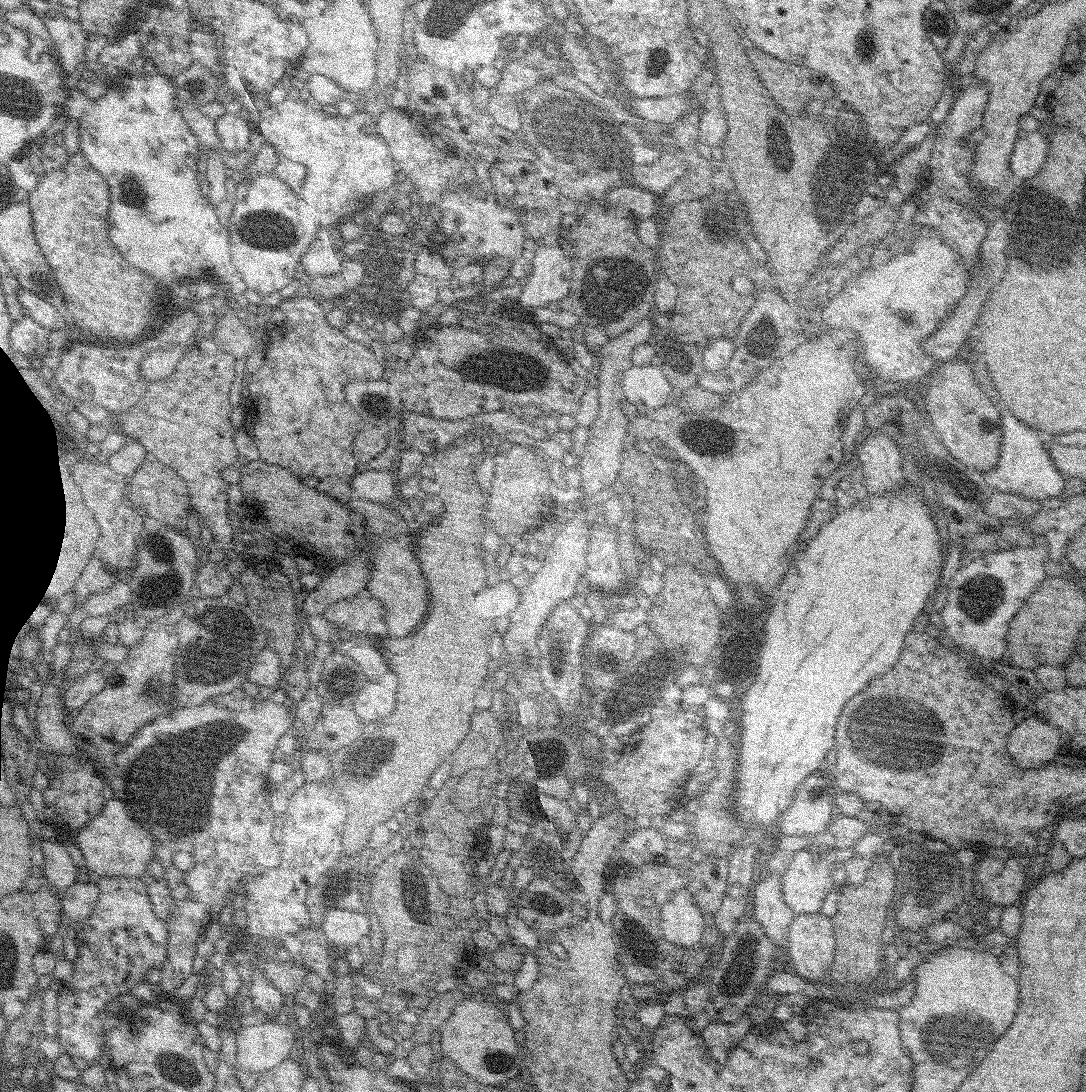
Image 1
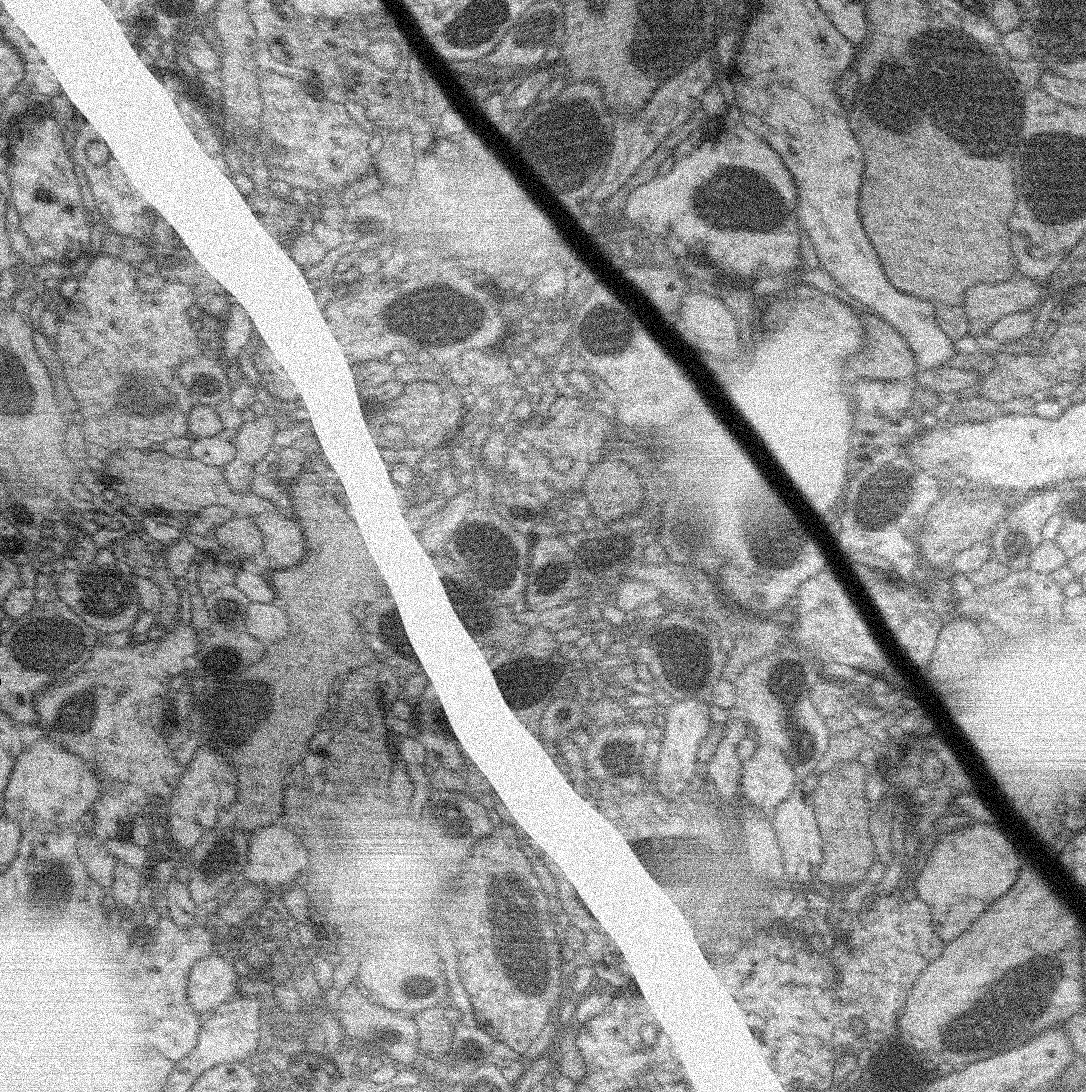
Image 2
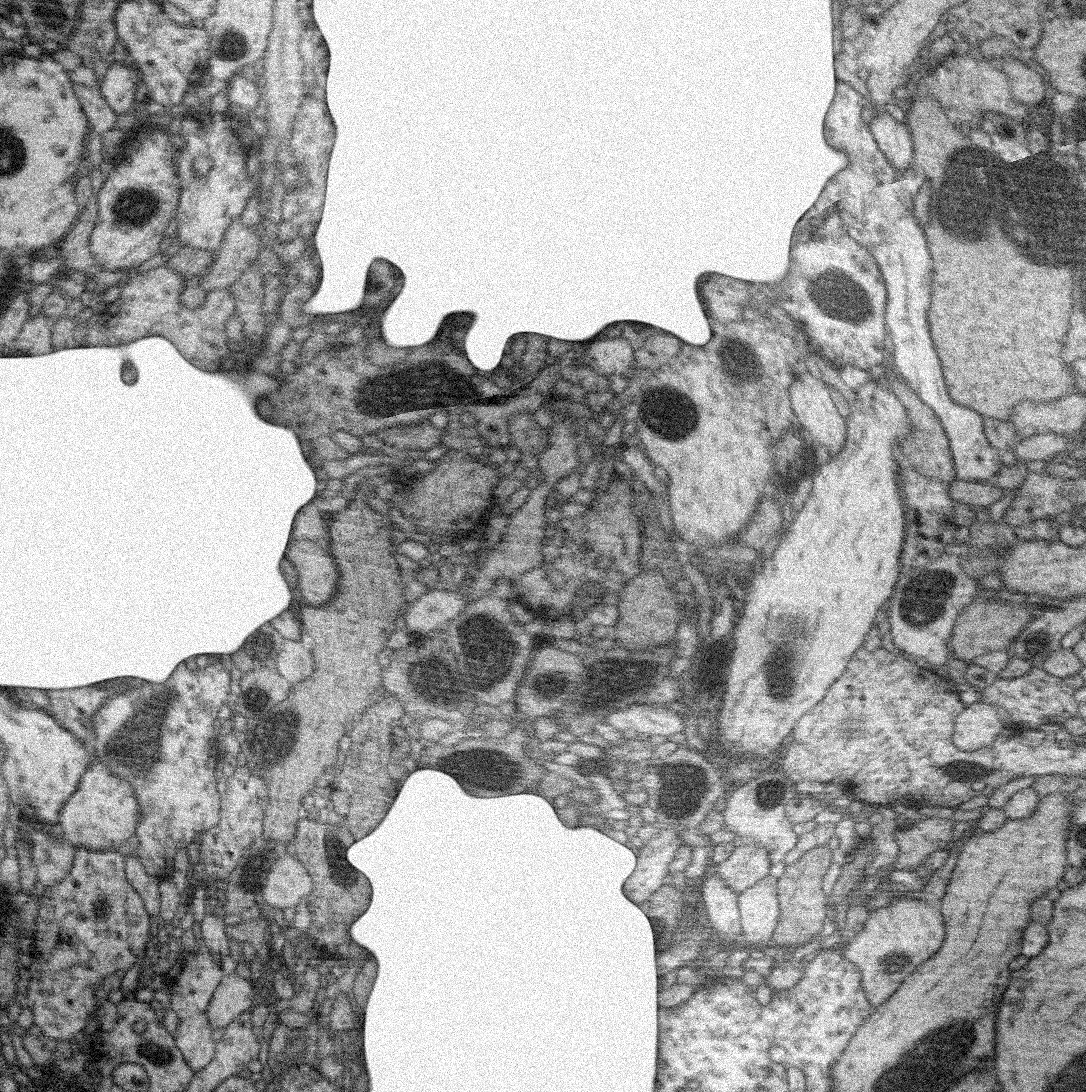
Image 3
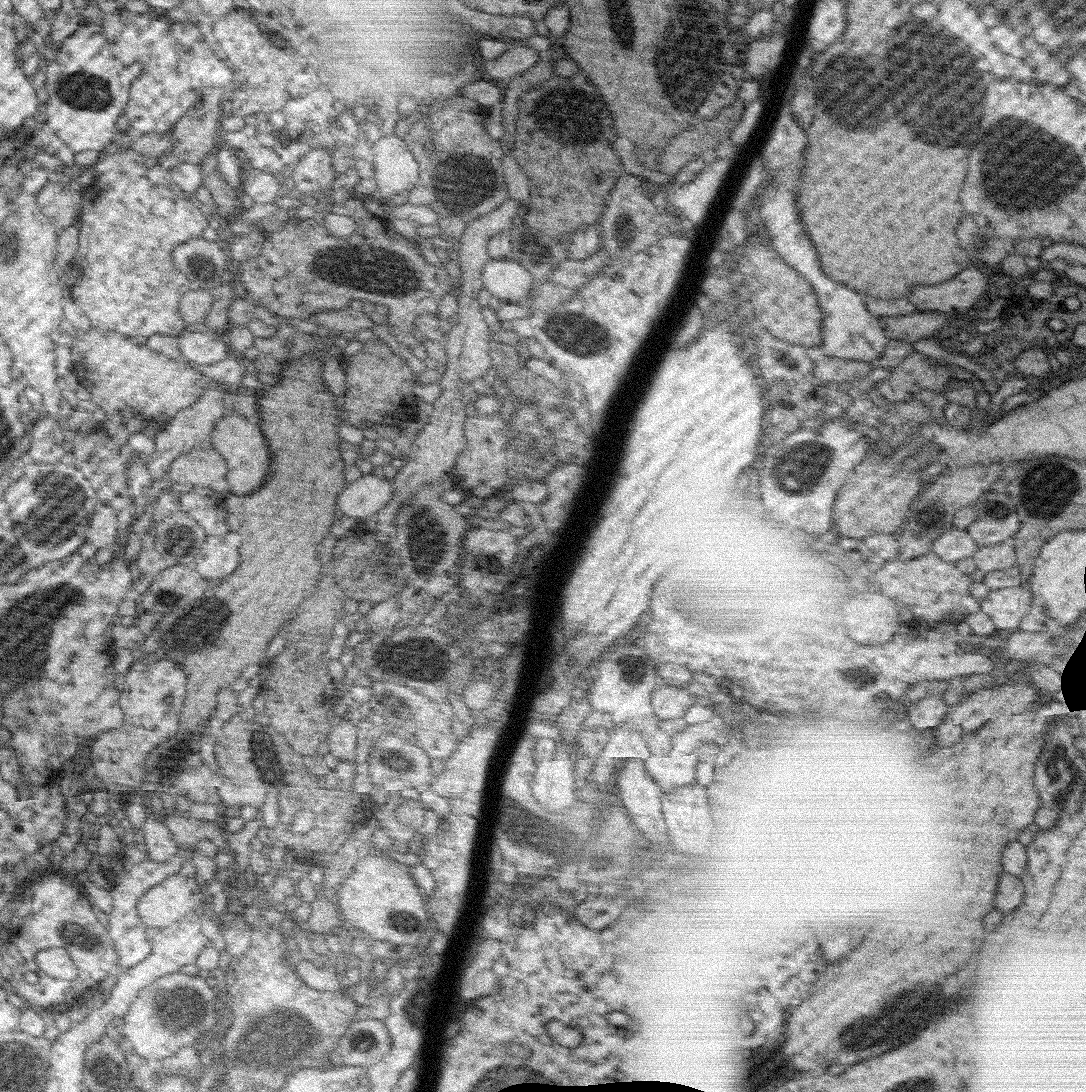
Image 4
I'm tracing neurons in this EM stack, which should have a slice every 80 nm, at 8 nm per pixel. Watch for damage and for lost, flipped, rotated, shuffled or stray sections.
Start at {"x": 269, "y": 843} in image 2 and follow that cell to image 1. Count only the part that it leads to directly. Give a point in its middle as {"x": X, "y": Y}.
{"x": 344, "y": 928}

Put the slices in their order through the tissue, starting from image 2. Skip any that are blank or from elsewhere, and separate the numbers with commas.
2, 3, 4, 1

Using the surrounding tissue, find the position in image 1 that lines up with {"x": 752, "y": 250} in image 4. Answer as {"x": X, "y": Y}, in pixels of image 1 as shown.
{"x": 944, "y": 382}

